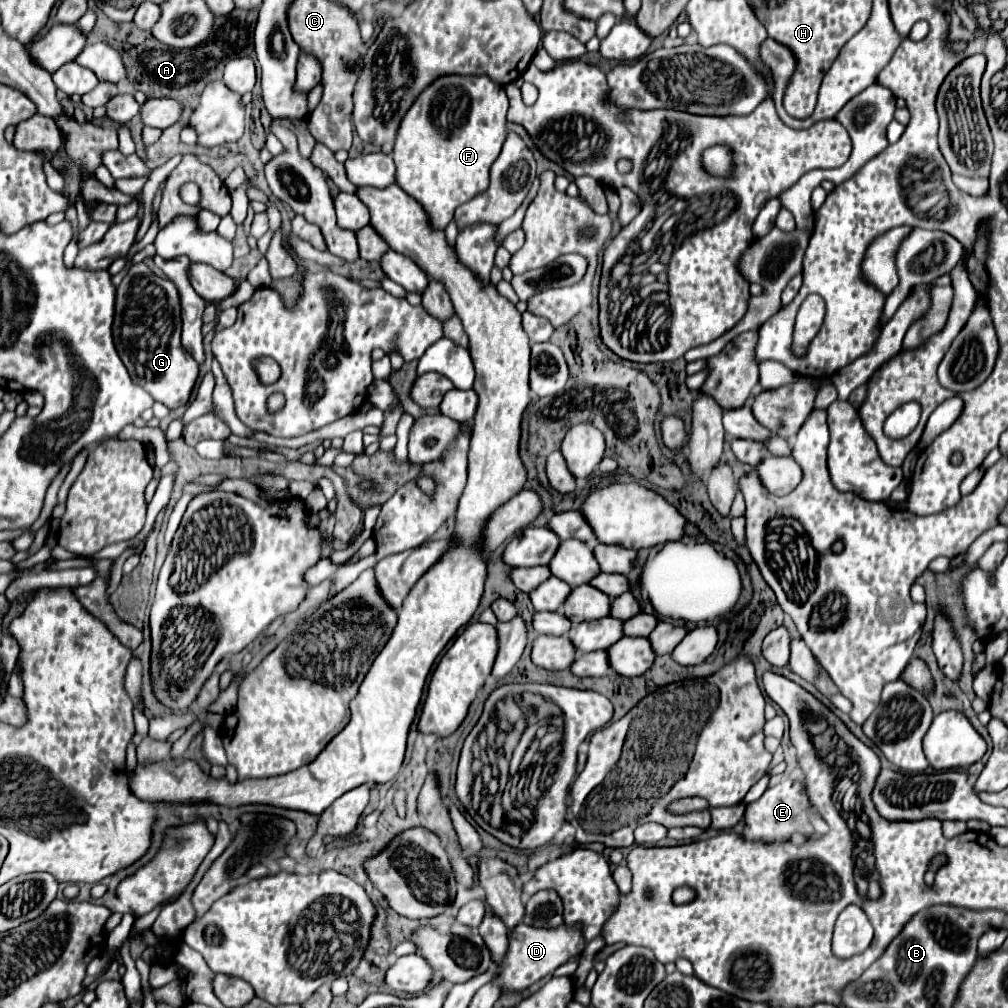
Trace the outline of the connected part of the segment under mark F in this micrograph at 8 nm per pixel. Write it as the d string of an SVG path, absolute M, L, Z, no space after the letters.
M442 76L420 94L406 118L402 118L392 152L396 184L424 208L432 228L444 230L460 204L488 188L490 166L508 134L506 110L506 92L490 78Z

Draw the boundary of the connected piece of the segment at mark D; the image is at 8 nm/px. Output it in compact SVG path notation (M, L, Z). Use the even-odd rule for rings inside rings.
M518 924L518 928L514 928L514 932L510 934L508 954L498 966L498 974L500 974L498 984L504 988L504 992L524 990L534 982L538 982L540 978L552 974L564 962L580 956L584 946L586 946L586 940L582 934L582 926L560 924L556 928L534 928L534 926Z

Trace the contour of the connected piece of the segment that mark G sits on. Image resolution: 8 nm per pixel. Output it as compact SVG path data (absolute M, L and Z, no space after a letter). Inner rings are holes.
M144 262L132 264L118 286L114 344L134 384L144 388L156 402L178 408L188 404L198 378L198 364L180 344L180 294L170 280L158 278Z

